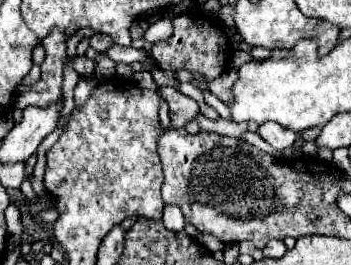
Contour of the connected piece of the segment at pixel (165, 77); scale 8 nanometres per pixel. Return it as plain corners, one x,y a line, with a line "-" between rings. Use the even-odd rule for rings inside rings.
156,68
156,70
152,72
152,78
154,78
154,82
156,82
160,88
162,88
162,86
174,86
174,88
178,86
178,80
174,78
172,72
164,72
164,70
158,70
158,68

